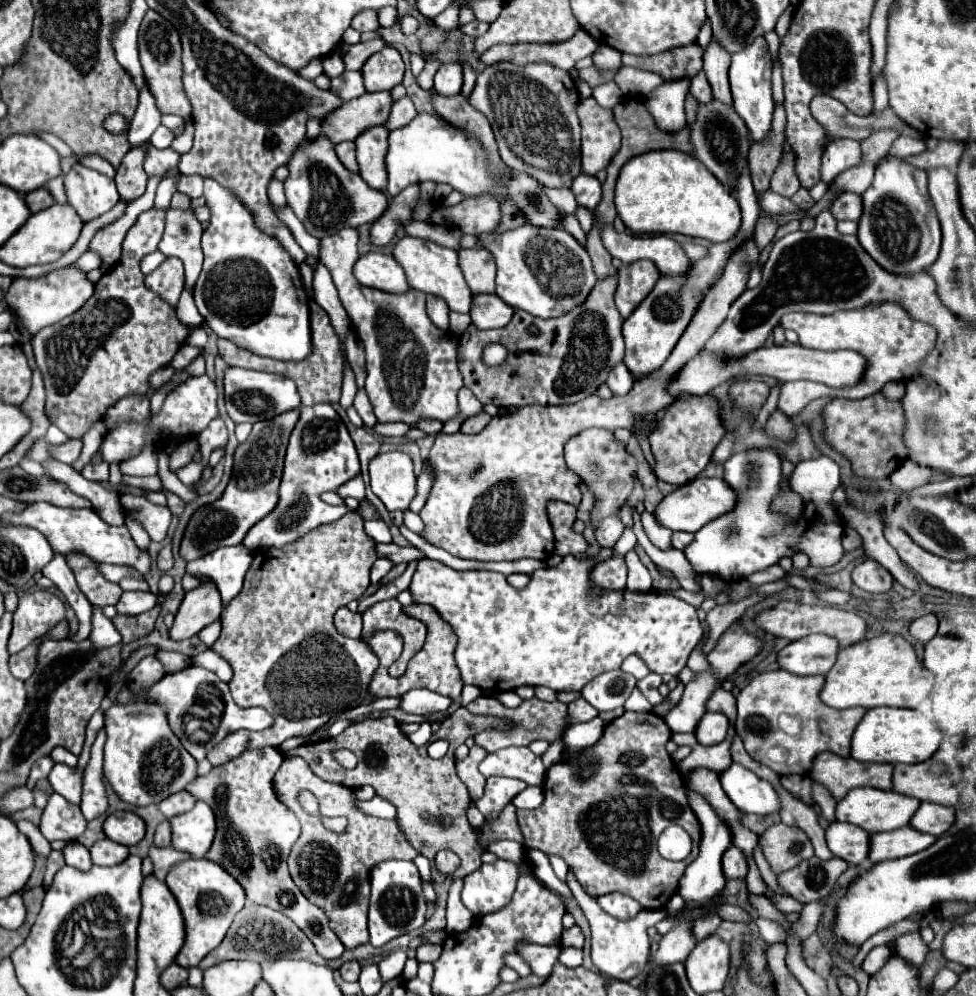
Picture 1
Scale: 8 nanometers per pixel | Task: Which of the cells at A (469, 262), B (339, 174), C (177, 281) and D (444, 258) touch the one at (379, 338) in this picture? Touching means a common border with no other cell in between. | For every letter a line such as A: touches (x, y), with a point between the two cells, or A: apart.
A: apart
B: touches (337, 232)
C: apart
D: touches (419, 291)

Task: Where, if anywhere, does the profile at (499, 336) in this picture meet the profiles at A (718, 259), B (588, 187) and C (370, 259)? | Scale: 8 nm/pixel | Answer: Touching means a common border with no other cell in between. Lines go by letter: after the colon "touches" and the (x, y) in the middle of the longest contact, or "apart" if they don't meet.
A: touches (623, 339)
B: apart
C: apart

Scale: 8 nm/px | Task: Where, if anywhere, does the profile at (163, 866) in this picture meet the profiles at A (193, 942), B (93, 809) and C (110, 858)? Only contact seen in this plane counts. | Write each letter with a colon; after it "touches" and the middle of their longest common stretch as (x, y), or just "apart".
A: touches (175, 864)
B: apart
C: apart

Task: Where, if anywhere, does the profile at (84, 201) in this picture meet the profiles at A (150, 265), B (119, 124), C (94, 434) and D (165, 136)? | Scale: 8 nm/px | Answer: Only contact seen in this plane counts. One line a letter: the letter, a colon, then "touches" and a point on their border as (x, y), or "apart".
A: apart
B: apart
C: apart
D: apart

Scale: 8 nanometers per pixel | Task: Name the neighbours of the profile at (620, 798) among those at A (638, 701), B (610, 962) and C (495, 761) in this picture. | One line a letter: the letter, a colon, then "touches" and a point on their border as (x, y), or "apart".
A: touches (638, 711)
B: touches (580, 883)
C: touches (545, 777)

